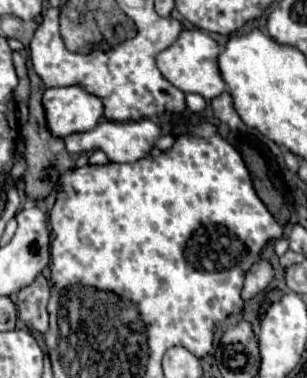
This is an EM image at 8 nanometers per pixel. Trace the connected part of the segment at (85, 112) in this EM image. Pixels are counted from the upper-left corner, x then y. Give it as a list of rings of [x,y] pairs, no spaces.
[[[79,86],[45,90],[43,108],[47,128],[55,138],[91,130],[103,116],[103,102]]]

